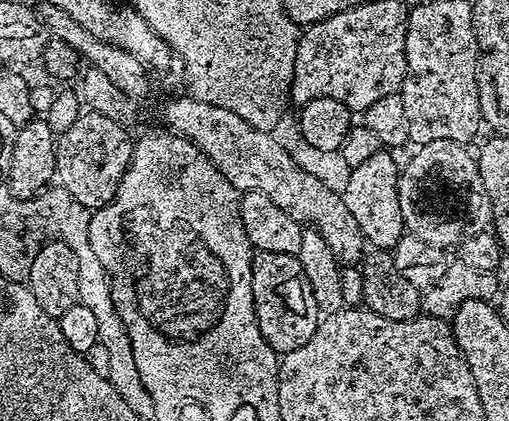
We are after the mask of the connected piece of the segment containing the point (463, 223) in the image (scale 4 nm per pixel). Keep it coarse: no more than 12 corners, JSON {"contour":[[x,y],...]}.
{"contour":[[428,142],[401,169],[411,236],[450,250],[491,227],[478,161]]}

